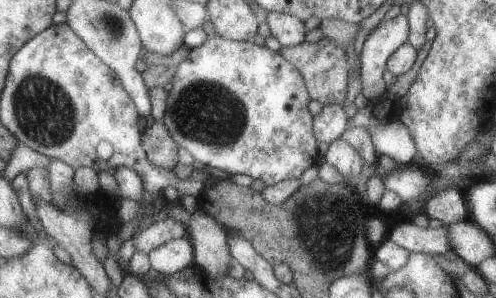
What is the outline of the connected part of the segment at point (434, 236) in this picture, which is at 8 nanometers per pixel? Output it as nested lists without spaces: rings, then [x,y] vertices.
[[[406,221],[396,225],[392,231],[387,233],[386,239],[391,243],[402,247],[405,251],[413,253],[443,255],[449,251],[450,245],[446,238],[446,225],[439,229],[426,227],[420,228]]]

